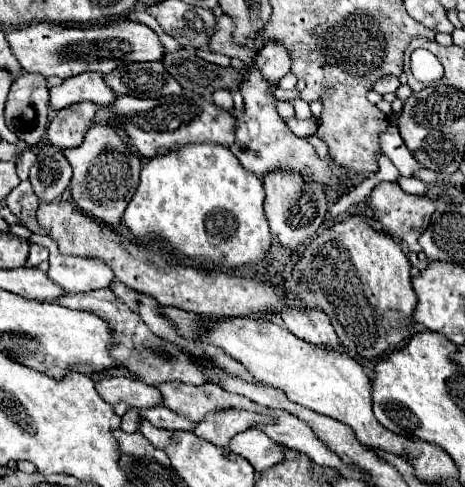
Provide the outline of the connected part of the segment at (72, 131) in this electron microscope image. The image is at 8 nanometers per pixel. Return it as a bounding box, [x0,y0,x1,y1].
[47,103,95,151]

